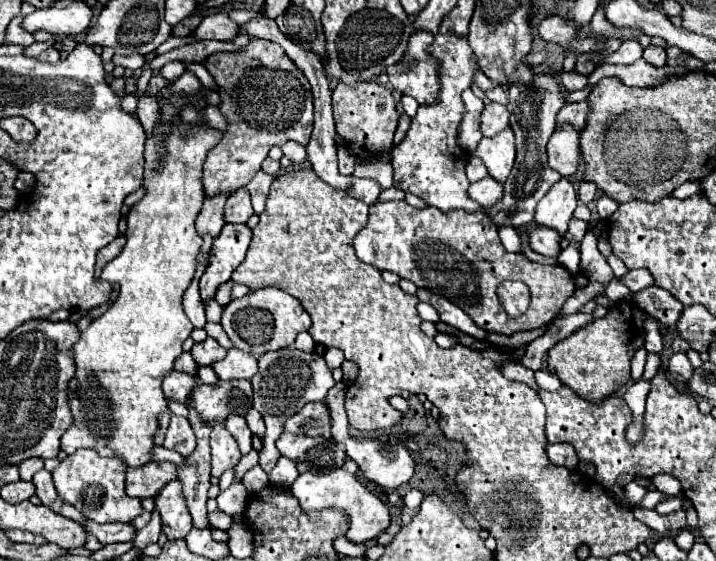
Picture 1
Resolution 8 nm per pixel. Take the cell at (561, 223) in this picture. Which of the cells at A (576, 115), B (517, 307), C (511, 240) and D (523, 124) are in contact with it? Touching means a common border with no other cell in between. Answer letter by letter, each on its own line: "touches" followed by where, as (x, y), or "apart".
A: apart
B: apart
C: apart
D: touches (542, 197)

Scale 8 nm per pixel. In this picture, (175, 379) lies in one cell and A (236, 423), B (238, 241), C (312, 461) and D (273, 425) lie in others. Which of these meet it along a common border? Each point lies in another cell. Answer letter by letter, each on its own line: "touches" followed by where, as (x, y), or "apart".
A: apart
B: apart
C: apart
D: apart

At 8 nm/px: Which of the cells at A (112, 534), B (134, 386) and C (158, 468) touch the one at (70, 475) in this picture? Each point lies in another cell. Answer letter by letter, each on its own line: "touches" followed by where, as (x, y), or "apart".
A: touches (109, 522)
B: touches (101, 455)
C: touches (125, 487)

